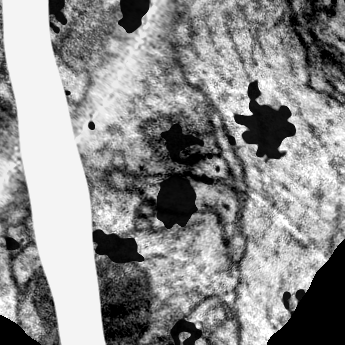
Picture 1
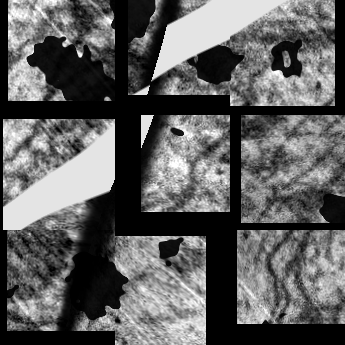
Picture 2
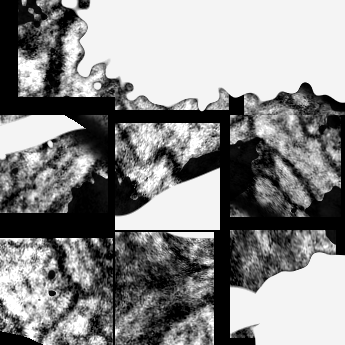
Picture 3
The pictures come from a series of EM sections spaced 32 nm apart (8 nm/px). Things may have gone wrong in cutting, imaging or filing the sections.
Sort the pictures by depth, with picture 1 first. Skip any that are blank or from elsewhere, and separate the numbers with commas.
1, 2, 3

